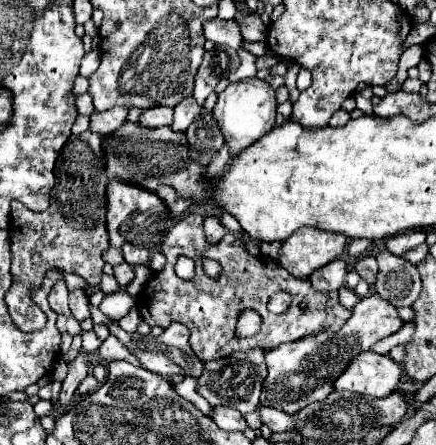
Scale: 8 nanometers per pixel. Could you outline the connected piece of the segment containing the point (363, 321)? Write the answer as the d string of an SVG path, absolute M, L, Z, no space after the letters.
M368 295L354 305L352 317L346 325L328 339L328 333L320 333L320 337L306 337L304 341L284 343L272 351L266 351L266 367L268 377L264 381L262 405L272 405L276 409L284 409L284 413L300 411L312 401L322 401L332 391L332 381L346 369L348 361L360 353L368 351L376 341L396 333L404 325L404 319L398 315L398 309L378 295Z

